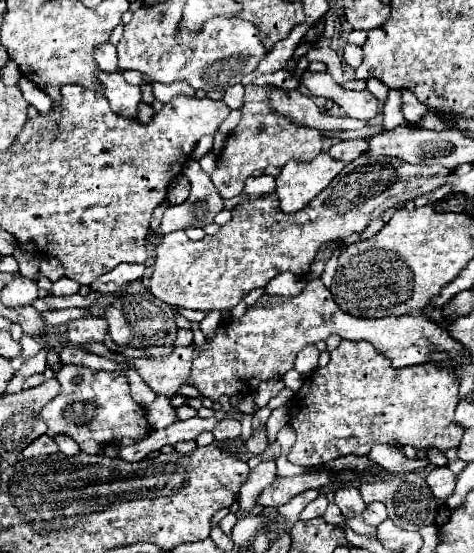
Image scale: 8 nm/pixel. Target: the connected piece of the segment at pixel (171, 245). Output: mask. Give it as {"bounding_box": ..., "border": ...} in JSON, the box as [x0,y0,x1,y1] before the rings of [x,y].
{"bounding_box":[150,155,454,313],"border":[[[362,155],[348,163],[306,209],[294,215],[278,209],[274,193],[242,199],[232,209],[232,219],[222,225],[216,235],[190,241],[184,231],[174,231],[160,239],[150,291],[168,305],[182,305],[204,313],[212,309],[232,309],[242,301],[244,293],[266,287],[278,273],[290,271],[294,275],[306,275],[322,243],[348,239],[352,233],[364,231],[372,219],[382,217],[400,201],[410,201],[440,189],[452,175],[454,169],[442,165],[412,165],[398,157]]]}

